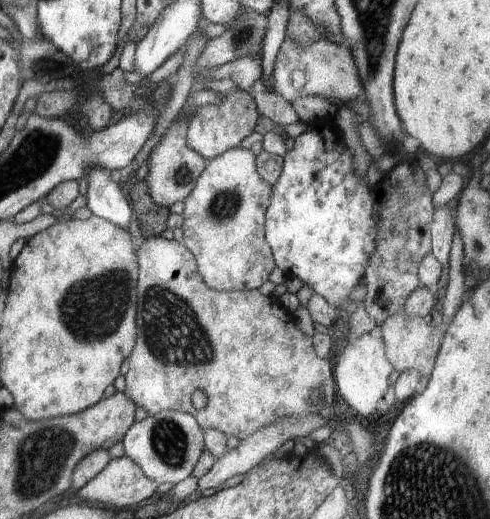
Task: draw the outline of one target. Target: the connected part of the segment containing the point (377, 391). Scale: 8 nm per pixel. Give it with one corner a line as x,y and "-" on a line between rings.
379,332
362,334
358,339
347,345
339,356
333,369
336,382
336,392
339,396
363,416
373,414
377,408
377,402
385,396
389,388
389,375
394,366
387,360
385,343

